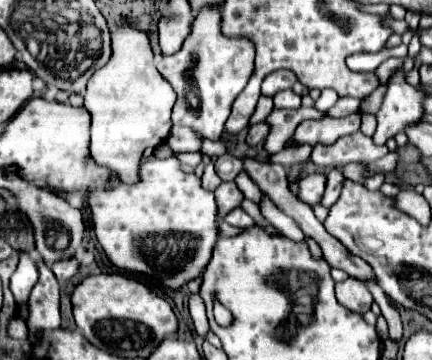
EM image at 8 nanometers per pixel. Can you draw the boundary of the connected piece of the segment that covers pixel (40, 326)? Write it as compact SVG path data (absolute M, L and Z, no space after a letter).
M38 260L38 284L34 286L28 308L30 308L30 318L28 318L28 328L30 328L30 342L34 342L34 332L36 330L52 330L60 326L60 284L52 270L44 264L44 260Z

